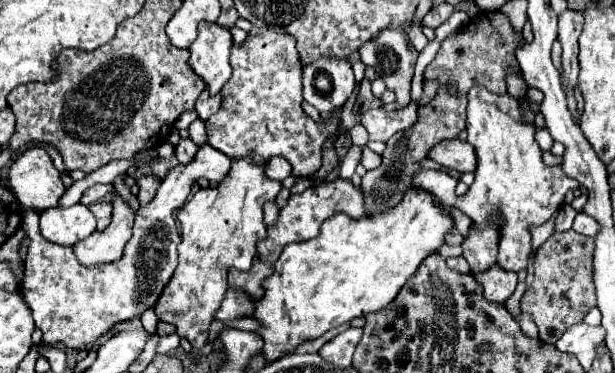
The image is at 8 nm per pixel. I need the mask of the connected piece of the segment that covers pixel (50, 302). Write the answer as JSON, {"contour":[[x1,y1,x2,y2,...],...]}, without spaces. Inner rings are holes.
{"contour":[[211,145,199,147,195,159,189,165,177,165,161,181,151,203,141,205,135,213,133,237,125,245,123,257,105,265,85,267,77,261,71,247,51,245,39,233,39,213,25,211,23,231,27,233,29,247,25,257,25,271,19,283,19,293,25,305,31,309,35,327,43,333,43,343,63,343,75,351,89,351,91,345,117,323,131,321,151,309,161,297,177,265,177,245,181,241,175,211,185,203,193,181,207,177,213,183,221,183,231,169,231,159]]}

